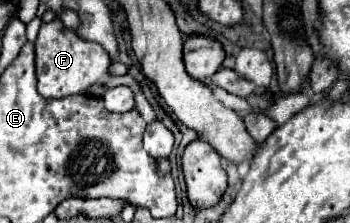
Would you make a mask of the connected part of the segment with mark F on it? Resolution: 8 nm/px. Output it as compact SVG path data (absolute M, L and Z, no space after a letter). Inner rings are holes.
M58 18L42 24L38 38L34 42L36 46L36 78L38 78L38 92L44 98L66 98L72 94L86 94L90 84L106 84L108 88L114 86L130 86L134 90L135 95L135 109L144 116L144 120L148 124L152 124L156 120L156 112L150 106L146 96L140 94L138 84L134 82L134 78L130 74L114 78L108 74L108 66L110 66L110 58L106 54L106 50L100 44L94 44L90 40L82 40L80 36L76 36L74 30L68 30Z

